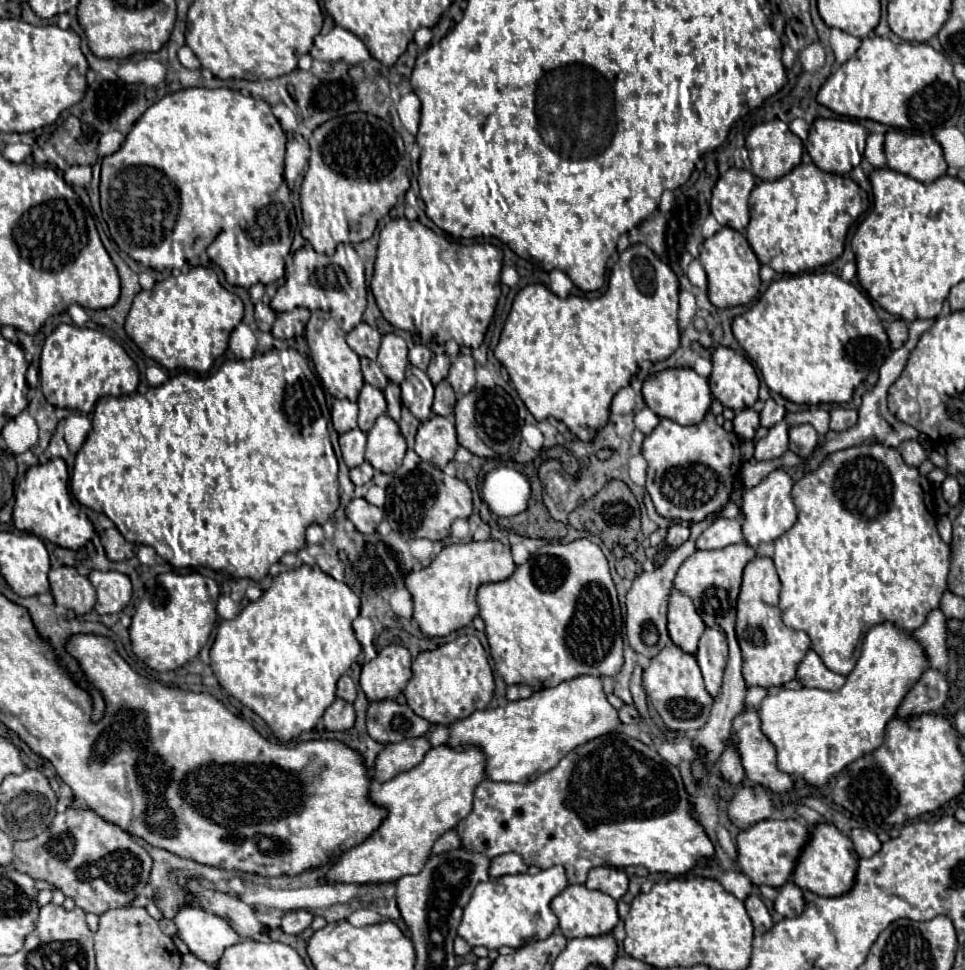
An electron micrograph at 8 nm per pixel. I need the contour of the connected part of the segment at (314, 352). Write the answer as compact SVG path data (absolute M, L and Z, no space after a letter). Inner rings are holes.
M312 311L312 317L306 325L306 341L310 347L310 357L314 361L314 367L320 375L320 381L326 391L332 393L338 399L358 401L358 393L364 385L364 377L360 371L360 359L358 355L348 347L344 341L346 333L342 327L326 313L326 311Z

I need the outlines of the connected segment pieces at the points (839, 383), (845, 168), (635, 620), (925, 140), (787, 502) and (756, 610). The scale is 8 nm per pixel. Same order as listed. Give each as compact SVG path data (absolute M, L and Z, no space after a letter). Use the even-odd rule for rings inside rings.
M804 273L772 281L760 301L732 321L732 331L740 347L758 365L770 391L798 405L850 403L854 389L872 371L878 371L892 353L886 329L870 299L834 273Z
M838 118L816 119L810 127L806 151L822 171L844 175L861 163L867 135L866 129L858 122Z
M688 539L684 545L680 545L668 559L662 567L646 573L638 573L634 583L632 583L632 589L628 591L626 595L626 635L628 635L628 641L630 641L630 647L636 651L636 653L642 653L646 657L656 657L666 645L670 645L670 635L668 635L668 629L666 629L666 603L668 603L668 595L670 595L670 589L672 589L672 583L674 583L674 575L678 571L678 567L682 565L682 561L686 557L690 557L692 553L696 551L694 547L694 541Z
M892 129L886 133L884 151L890 169L906 173L916 181L930 183L946 175L946 161L942 147L930 134L922 135Z
M782 469L772 471L756 487L744 491L744 495L742 495L742 513L744 513L742 533L750 547L778 539L782 533L786 533L796 523L796 507L792 503L790 491L792 491L792 479Z
M756 557L752 559L742 577L742 589L736 605L736 637L742 649L742 673L746 685L758 685L764 689L782 687L796 677L796 669L810 649L810 637L804 631L794 631L786 627L780 619L778 609L780 579L772 559Z

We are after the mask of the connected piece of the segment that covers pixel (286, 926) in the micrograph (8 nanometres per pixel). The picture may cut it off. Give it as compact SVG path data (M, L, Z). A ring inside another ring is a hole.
M298 909L298 911L288 911L282 915L282 923L280 923L280 929L288 935L298 935L302 933L312 921L312 913L304 911L304 909Z

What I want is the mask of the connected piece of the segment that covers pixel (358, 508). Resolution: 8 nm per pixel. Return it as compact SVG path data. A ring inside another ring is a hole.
M352 499L346 507L346 517L354 523L354 527L360 533L368 535L368 533L376 531L378 523L384 519L384 513L382 513L382 509L370 505L364 499Z

